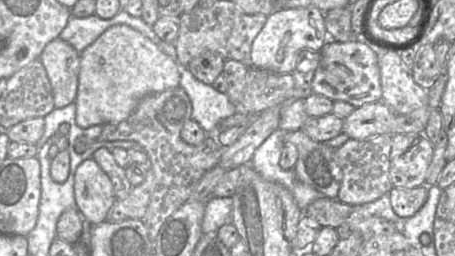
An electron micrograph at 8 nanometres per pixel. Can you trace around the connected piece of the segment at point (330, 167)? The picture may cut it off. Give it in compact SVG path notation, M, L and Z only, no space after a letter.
M302 129L286 133L285 143L295 145L298 150L298 159L294 166L297 179L322 193L325 197L337 199L343 172L335 161L335 149L327 143L312 140Z

